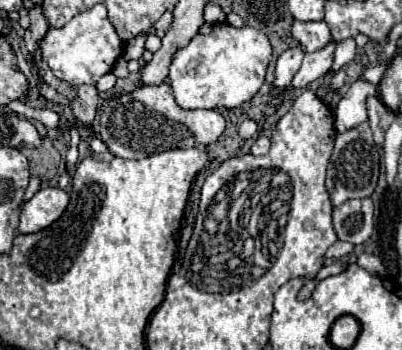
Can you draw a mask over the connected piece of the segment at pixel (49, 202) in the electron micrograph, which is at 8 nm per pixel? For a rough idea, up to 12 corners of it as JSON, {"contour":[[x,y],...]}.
{"contour":[[42,188],[22,208],[20,234],[48,228],[68,206],[62,188]]}

